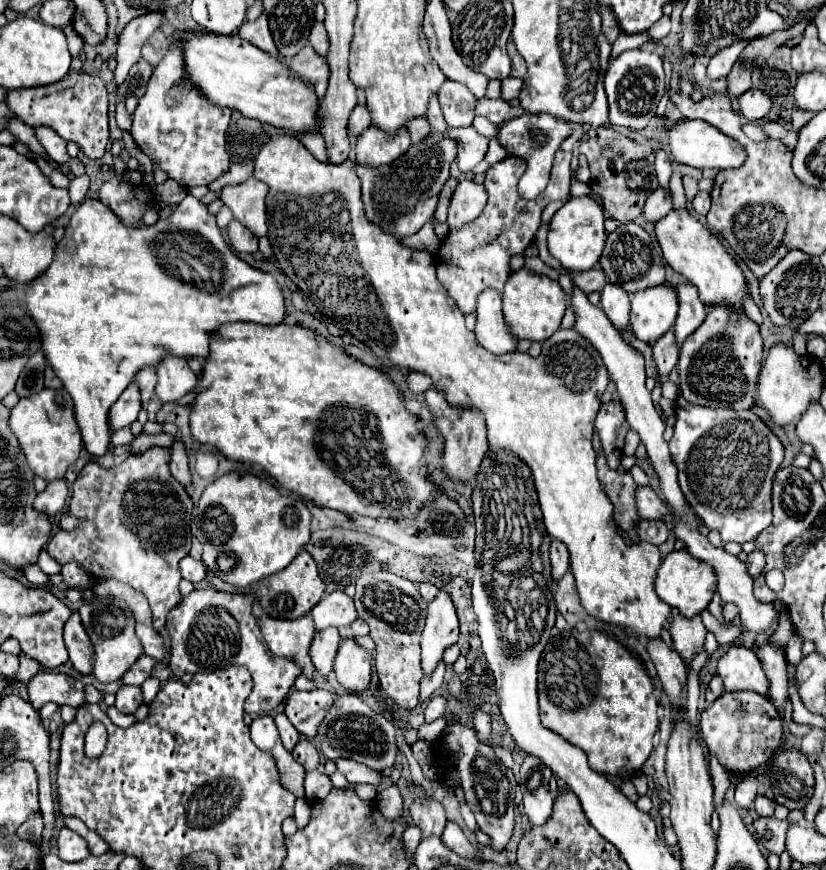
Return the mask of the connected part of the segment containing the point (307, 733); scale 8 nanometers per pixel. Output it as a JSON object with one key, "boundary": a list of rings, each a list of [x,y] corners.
{"boundary":[[[325,689],[293,691],[285,701],[285,715],[303,737],[313,739],[317,735],[321,717],[325,717],[331,703],[333,693]]]}

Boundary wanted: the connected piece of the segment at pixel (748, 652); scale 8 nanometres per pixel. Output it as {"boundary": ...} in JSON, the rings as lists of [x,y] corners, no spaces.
{"boundary":[[[731,645],[717,663],[717,675],[723,679],[725,691],[747,689],[759,695],[767,695],[769,681],[753,649],[747,649],[743,645]]]}

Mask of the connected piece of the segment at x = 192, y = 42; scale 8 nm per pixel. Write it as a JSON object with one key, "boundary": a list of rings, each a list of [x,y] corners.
{"boundary":[[[175,31],[175,43],[183,55],[185,77],[215,107],[237,109],[243,117],[283,127],[287,133],[317,129],[317,97],[313,85],[291,77],[283,61],[243,41],[239,35],[209,31]]]}

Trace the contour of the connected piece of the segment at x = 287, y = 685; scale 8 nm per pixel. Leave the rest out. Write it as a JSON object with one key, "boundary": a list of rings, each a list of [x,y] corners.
{"boundary":[[[195,589],[185,595],[167,615],[165,631],[169,635],[169,669],[175,677],[209,669],[243,665],[253,677],[253,693],[245,699],[245,713],[261,713],[277,707],[289,693],[301,669],[295,661],[271,655],[257,621],[251,613],[255,597],[251,593],[219,593],[215,589]]]}

